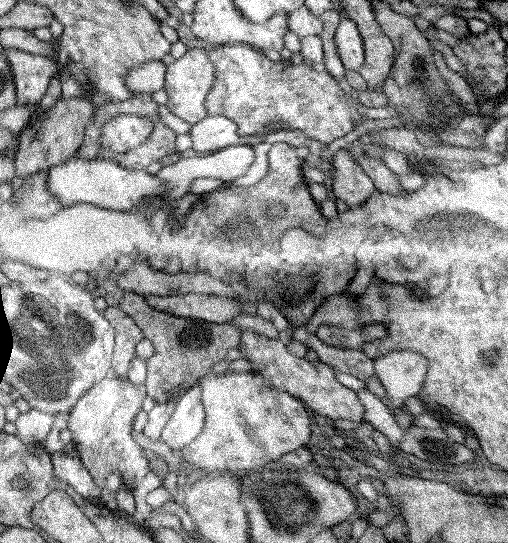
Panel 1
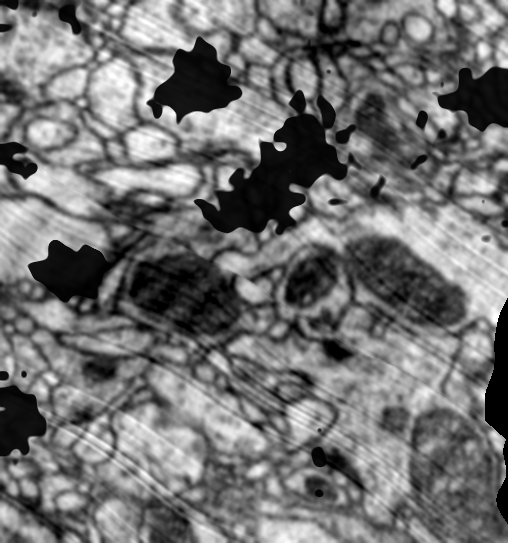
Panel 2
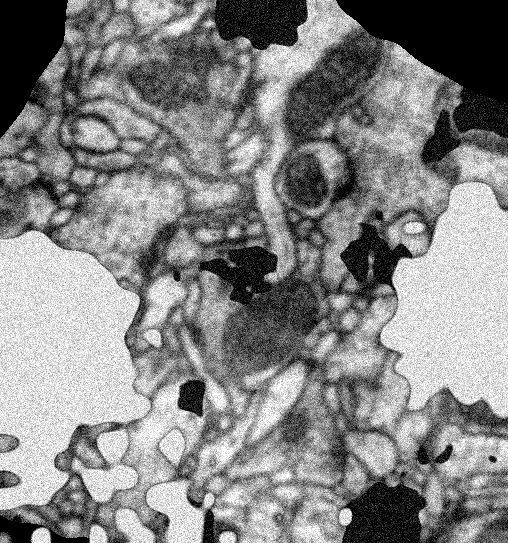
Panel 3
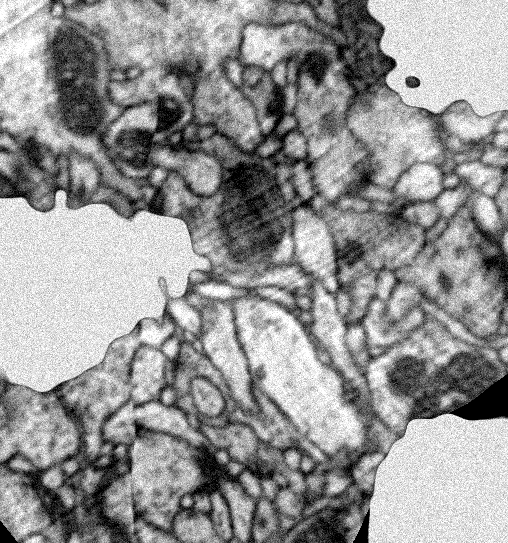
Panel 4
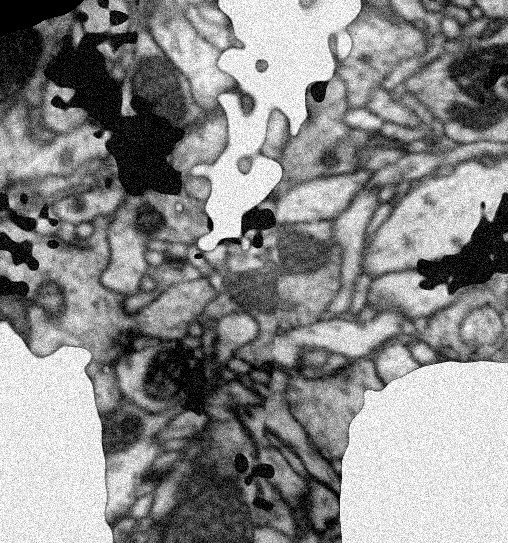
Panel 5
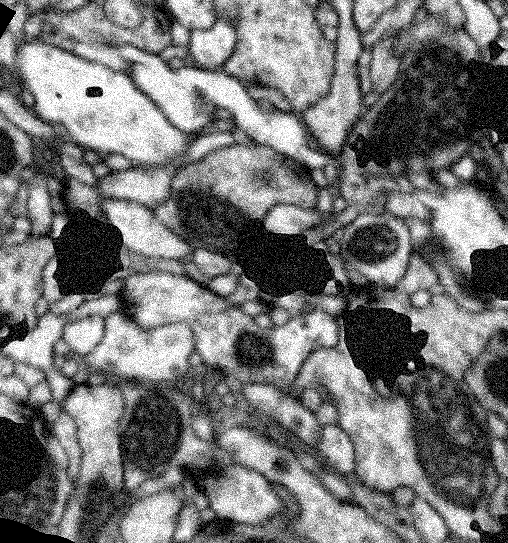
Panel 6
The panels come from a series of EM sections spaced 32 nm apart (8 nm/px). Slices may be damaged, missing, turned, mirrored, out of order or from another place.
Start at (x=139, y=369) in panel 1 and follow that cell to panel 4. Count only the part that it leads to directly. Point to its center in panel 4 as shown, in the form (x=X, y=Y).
(x=405, y=295)

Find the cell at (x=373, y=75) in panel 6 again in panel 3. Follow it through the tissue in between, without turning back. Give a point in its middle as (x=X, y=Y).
(x=125, y=120)

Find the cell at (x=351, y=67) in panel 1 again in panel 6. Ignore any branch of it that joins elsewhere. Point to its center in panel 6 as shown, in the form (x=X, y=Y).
(x=367, y=11)

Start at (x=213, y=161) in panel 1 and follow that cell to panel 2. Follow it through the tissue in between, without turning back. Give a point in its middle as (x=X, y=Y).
(x=181, y=179)

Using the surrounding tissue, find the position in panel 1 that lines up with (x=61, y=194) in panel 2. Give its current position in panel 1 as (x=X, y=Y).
(x=105, y=192)

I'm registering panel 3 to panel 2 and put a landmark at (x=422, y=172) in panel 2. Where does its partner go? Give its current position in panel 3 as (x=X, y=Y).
(x=220, y=49)

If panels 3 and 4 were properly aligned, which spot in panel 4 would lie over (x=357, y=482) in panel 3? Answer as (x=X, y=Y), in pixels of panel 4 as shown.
(x=432, y=214)

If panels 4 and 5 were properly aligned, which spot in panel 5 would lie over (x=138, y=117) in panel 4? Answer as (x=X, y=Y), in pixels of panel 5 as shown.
(x=133, y=379)

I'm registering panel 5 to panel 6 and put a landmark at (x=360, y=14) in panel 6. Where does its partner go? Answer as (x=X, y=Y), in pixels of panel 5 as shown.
(x=332, y=497)

